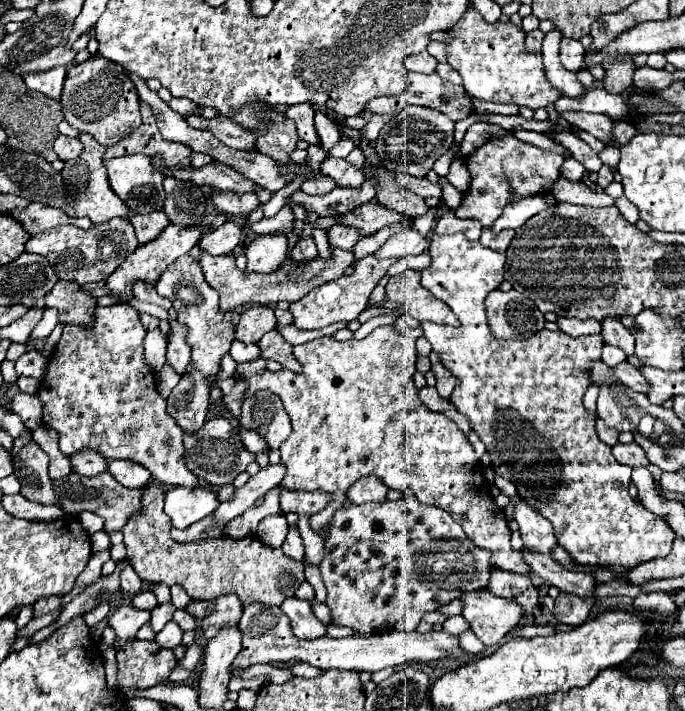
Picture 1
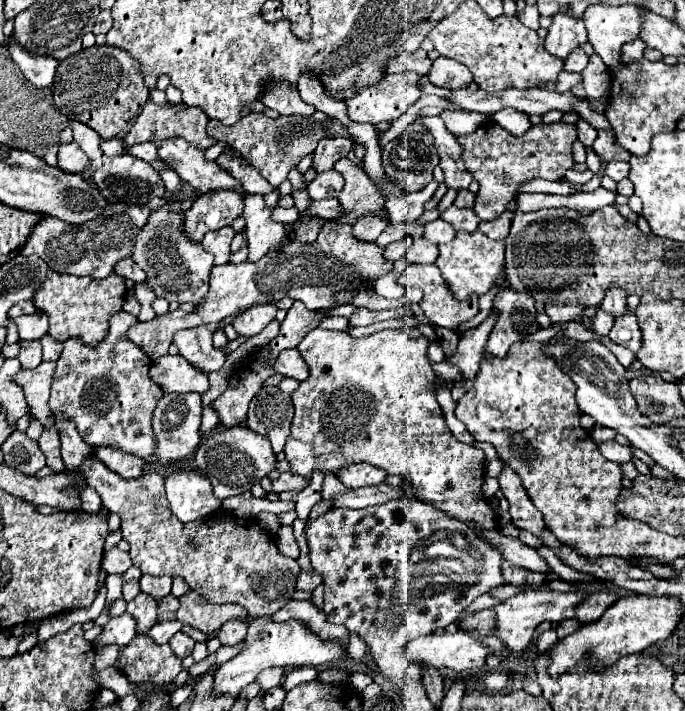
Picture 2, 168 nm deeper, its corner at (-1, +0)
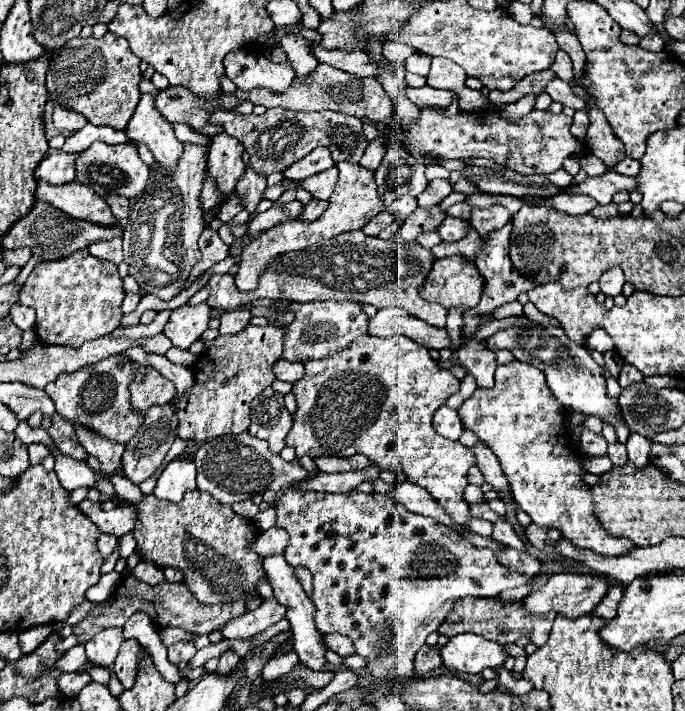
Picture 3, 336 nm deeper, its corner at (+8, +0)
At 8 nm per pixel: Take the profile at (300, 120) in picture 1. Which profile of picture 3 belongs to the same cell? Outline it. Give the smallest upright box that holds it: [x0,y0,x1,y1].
[223,50,295,92]

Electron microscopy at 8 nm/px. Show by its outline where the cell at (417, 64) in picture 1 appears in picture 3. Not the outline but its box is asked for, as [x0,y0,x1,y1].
[311,42,379,76]

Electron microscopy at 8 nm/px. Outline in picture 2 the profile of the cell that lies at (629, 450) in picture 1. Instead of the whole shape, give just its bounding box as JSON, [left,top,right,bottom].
[598,440,634,464]

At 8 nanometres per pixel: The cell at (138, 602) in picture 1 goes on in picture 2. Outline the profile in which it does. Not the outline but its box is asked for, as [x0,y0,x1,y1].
[128,594,156,634]

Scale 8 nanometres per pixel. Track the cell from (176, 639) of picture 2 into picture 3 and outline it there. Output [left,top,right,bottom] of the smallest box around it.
[169,642,197,664]

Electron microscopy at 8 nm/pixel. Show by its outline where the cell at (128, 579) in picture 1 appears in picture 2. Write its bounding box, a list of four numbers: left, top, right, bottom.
[102,548,132,574]

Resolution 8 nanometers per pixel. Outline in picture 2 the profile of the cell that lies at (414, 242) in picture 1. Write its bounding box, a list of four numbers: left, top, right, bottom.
[422,220,454,244]

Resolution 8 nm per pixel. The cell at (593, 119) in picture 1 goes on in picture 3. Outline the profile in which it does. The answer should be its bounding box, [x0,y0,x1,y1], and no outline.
[405,86,453,108]

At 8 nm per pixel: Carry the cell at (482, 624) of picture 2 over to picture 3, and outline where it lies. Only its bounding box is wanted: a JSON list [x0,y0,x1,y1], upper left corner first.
[439,596,557,647]

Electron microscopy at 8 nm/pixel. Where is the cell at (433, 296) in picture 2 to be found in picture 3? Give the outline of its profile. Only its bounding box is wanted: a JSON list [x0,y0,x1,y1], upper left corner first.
[421,256,485,310]

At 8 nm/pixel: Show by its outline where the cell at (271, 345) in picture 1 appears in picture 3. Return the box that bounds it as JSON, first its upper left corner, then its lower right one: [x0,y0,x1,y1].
[273,360,305,382]

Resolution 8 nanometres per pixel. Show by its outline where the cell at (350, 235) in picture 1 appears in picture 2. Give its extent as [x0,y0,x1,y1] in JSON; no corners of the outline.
[352,216,388,242]

